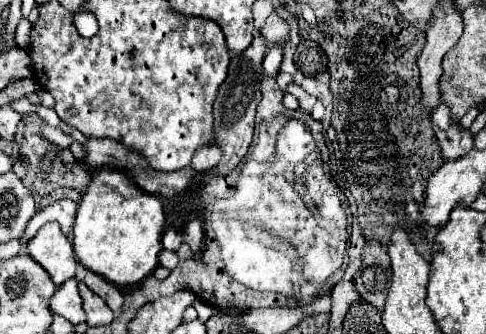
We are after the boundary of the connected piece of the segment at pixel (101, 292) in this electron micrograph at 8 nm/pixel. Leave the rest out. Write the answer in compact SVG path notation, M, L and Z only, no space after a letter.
M86 272L86 276L84 276L84 282L86 282L86 286L90 286L100 298L106 300L106 304L110 306L110 310L112 310L116 316L120 316L122 304L124 304L124 296L122 296L122 292L120 292L114 284L106 282L106 280L100 278L98 274L88 274L88 272Z

